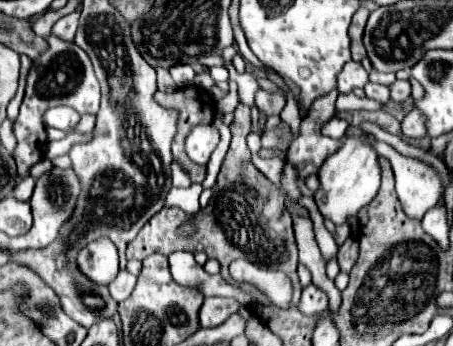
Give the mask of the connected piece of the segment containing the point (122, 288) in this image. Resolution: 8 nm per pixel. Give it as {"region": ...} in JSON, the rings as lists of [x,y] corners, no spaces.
{"region":[[[119,271],[115,281],[109,285],[109,291],[117,299],[117,303],[121,303],[121,301],[125,301],[133,293],[135,283],[137,283],[135,275],[131,275],[129,271]]]}

